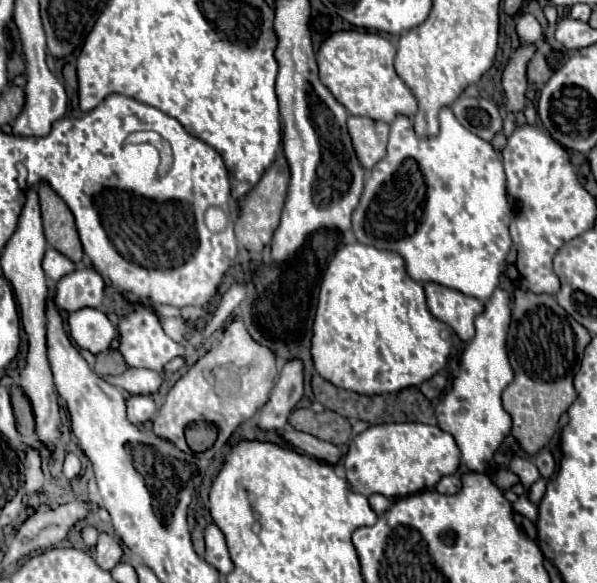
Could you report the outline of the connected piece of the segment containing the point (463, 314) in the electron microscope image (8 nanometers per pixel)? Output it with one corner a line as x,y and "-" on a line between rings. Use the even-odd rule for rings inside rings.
427,282
423,288
429,312
437,320
449,324
463,342
469,342
475,334
473,320
485,308
483,302
437,282

